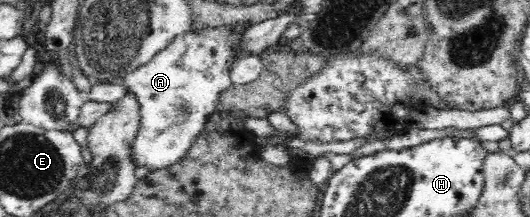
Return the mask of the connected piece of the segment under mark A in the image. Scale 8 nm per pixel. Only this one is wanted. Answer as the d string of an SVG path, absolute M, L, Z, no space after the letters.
M239 23L233 30L229 26L215 26L215 28L201 28L187 30L185 34L177 36L167 48L159 51L147 64L139 65L131 72L123 73L122 82L129 87L140 104L141 128L137 140L133 144L133 159L136 167L144 166L151 172L167 168L181 160L189 152L195 137L210 124L213 114L218 108L221 92L232 85L230 66L239 58L234 58L232 46L238 43L244 28Z

